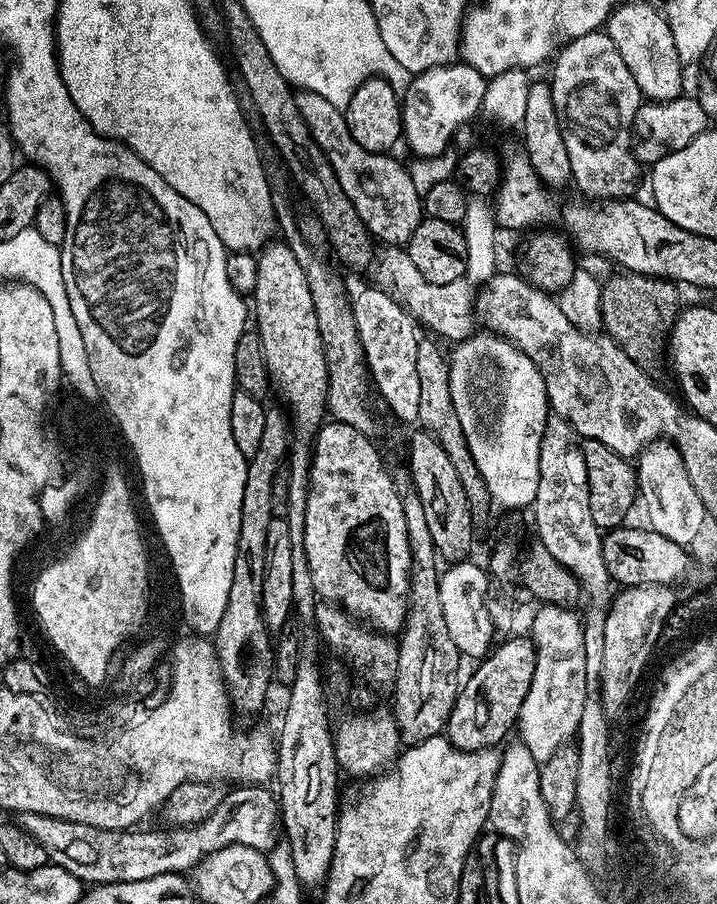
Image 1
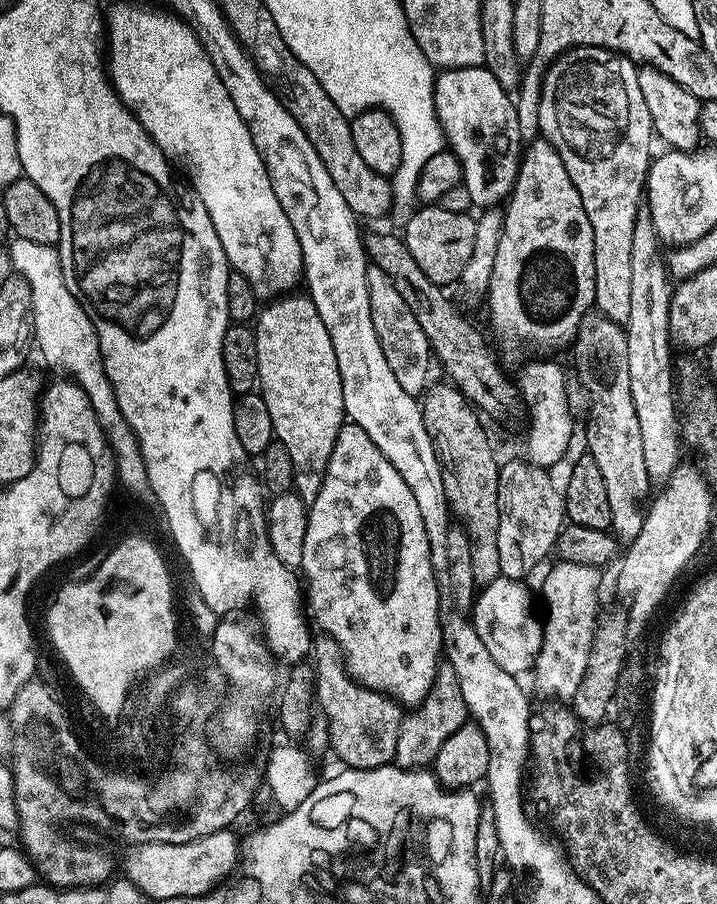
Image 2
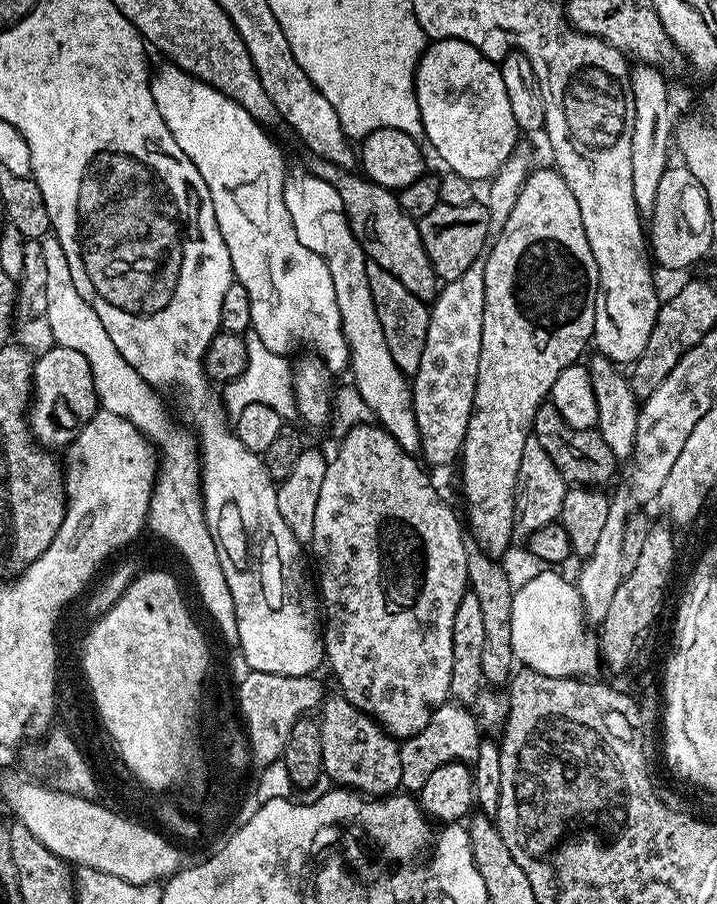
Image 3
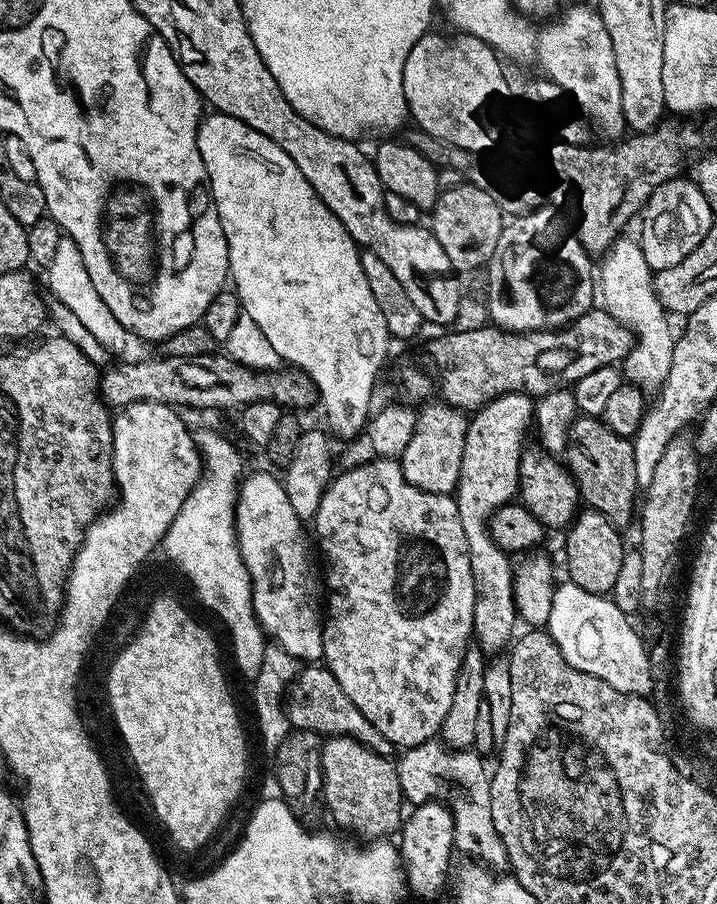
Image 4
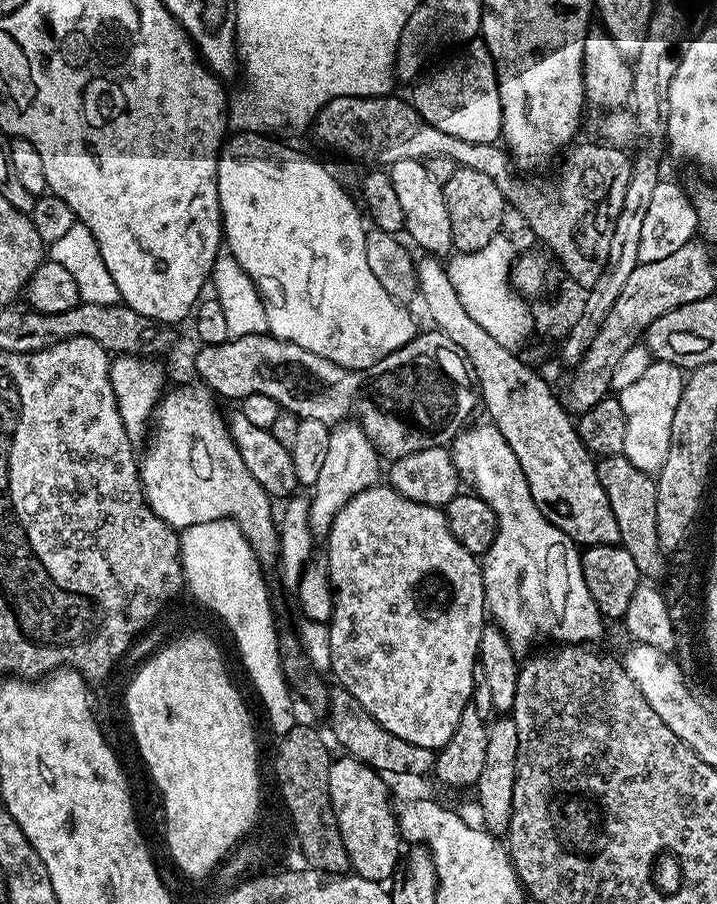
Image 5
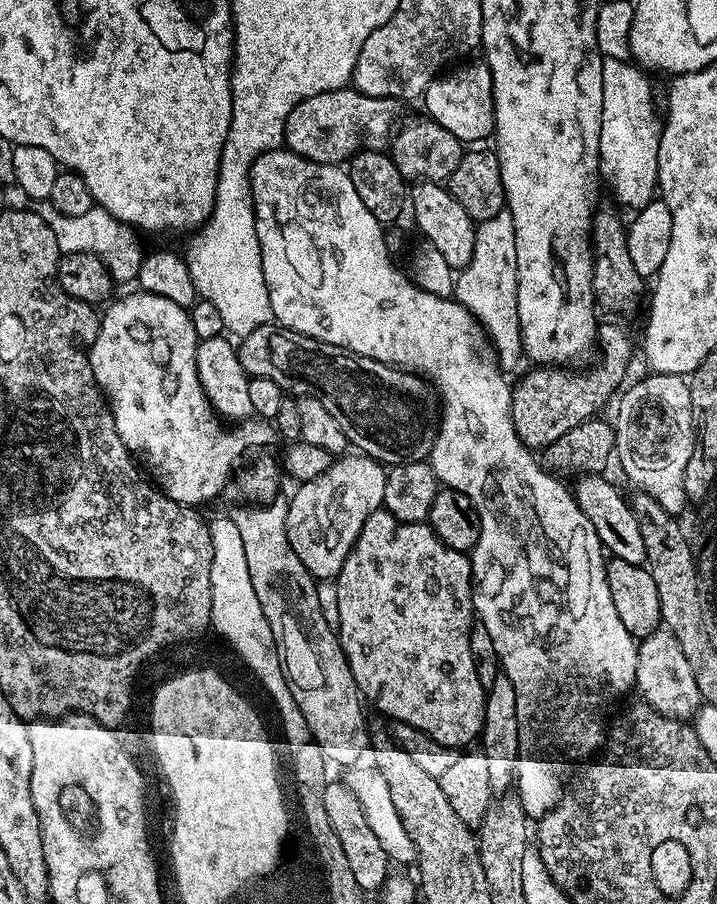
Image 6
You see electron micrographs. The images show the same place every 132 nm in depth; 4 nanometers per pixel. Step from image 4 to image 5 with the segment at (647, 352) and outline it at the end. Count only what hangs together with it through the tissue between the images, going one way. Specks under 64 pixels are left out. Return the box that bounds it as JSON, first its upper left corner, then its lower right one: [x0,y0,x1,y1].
[618,360,685,474]

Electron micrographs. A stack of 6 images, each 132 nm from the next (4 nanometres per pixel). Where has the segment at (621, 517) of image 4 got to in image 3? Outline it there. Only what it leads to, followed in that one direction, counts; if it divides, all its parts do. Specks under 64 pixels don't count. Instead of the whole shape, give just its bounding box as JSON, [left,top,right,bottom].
[531,402,618,486]

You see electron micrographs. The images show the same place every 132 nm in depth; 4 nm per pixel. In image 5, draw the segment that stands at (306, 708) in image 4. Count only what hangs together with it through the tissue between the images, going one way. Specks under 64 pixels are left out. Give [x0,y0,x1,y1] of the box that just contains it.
[327,687,436,776]

